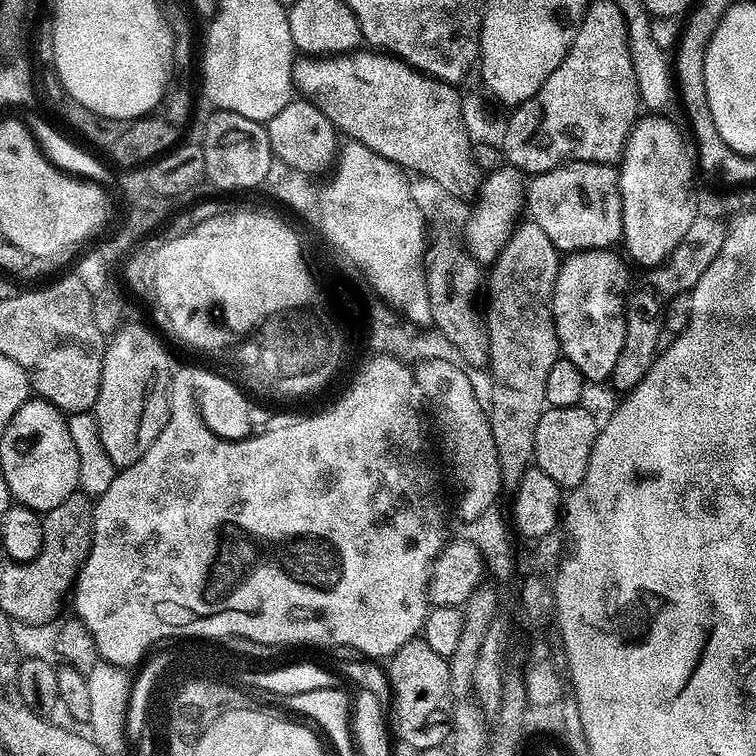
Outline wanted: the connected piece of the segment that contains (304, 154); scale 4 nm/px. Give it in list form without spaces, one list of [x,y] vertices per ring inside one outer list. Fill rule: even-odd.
[[[294,98],[266,122],[266,127],[269,151],[282,162],[281,165],[310,174],[322,172],[333,165],[338,152],[338,130],[332,120],[312,101]]]

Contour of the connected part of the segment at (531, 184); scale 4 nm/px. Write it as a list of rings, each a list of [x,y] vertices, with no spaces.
[[[574,160],[545,172],[537,172],[527,181],[526,212],[530,219],[542,228],[560,254],[590,252],[595,248],[611,249],[621,243],[624,234],[617,169],[610,164]]]

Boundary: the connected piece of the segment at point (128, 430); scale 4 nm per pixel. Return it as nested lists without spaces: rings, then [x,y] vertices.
[[[128,322],[111,333],[104,350],[94,415],[102,446],[118,470],[134,466],[150,450],[154,438],[162,434],[162,426],[168,421],[168,393],[173,375],[168,352],[150,329]]]

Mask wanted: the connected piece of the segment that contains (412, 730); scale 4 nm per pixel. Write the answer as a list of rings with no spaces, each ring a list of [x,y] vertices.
[[[423,638],[406,642],[387,661],[386,673],[391,688],[390,728],[395,739],[409,743],[415,750],[441,747],[449,739],[452,730],[452,691],[450,690],[450,670],[445,656],[432,650]]]

